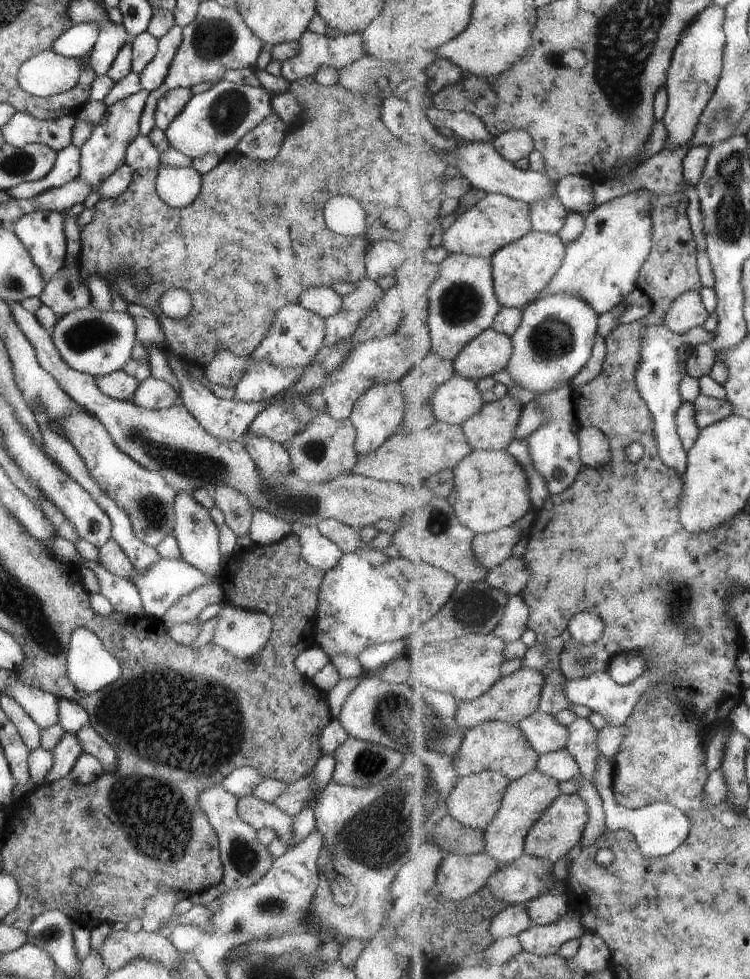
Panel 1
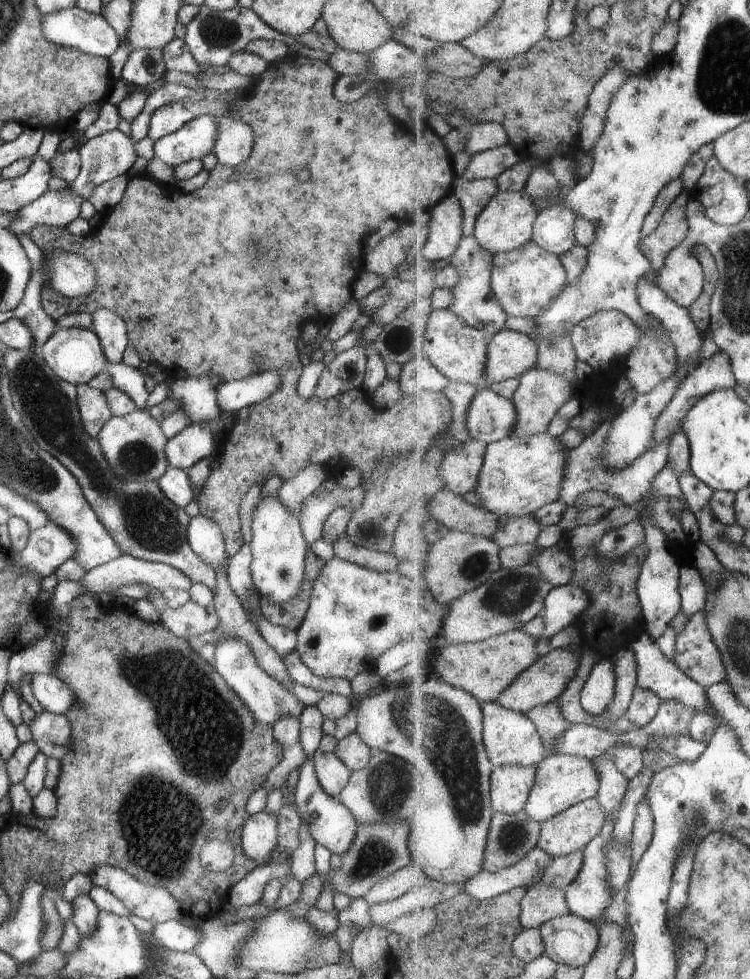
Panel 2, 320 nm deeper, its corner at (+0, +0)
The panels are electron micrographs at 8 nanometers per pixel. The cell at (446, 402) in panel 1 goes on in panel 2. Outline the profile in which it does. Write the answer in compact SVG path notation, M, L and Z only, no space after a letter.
M487 388L478 391L469 407L467 426L473 438L483 441L485 444L494 443L511 437L518 419L516 404L513 399L499 396L493 390Z

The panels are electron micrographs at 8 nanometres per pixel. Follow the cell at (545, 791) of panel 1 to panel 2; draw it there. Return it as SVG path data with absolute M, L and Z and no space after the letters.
M557 754L545 757L538 766L537 780L531 791L530 800L527 801L524 811L537 822L549 820L572 806L586 800L597 798L599 794L600 772L598 766L592 761L579 755Z

